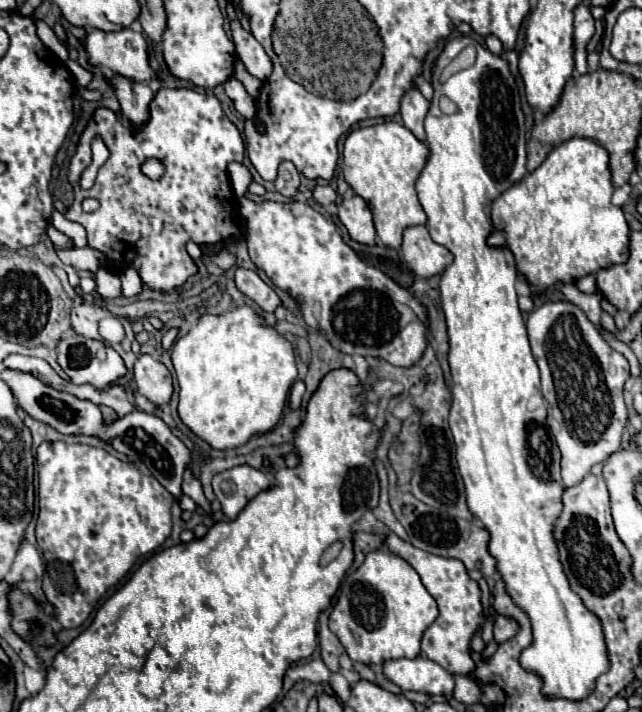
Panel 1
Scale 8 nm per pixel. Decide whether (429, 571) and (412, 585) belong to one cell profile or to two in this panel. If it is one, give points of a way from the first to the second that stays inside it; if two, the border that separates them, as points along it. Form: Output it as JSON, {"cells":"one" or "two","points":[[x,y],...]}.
{"cells":"two","points":[[384,547],[404,558],[416,570],[422,579],[422,584],[426,586],[426,590],[437,602],[438,618],[428,626],[421,639]]}

